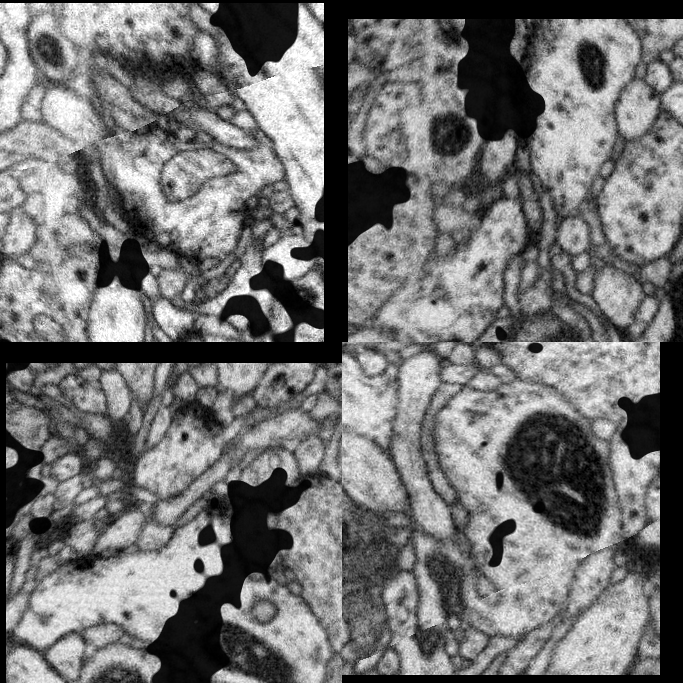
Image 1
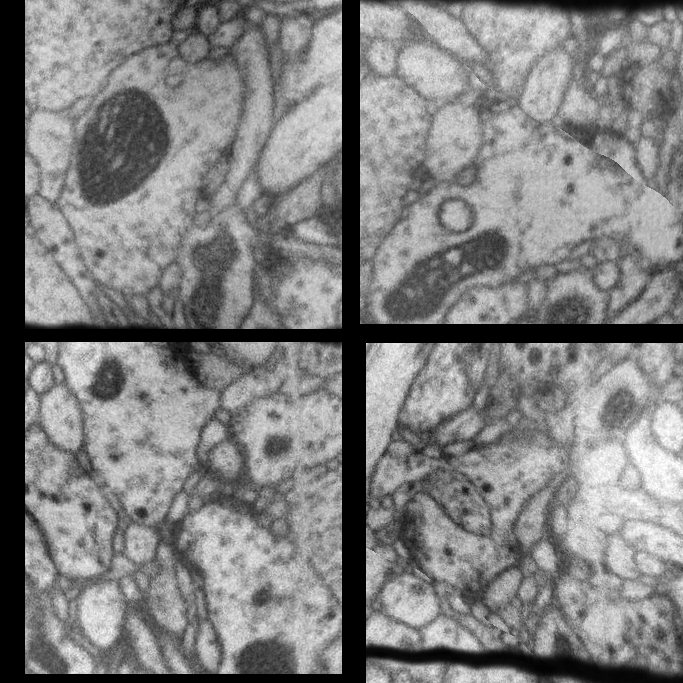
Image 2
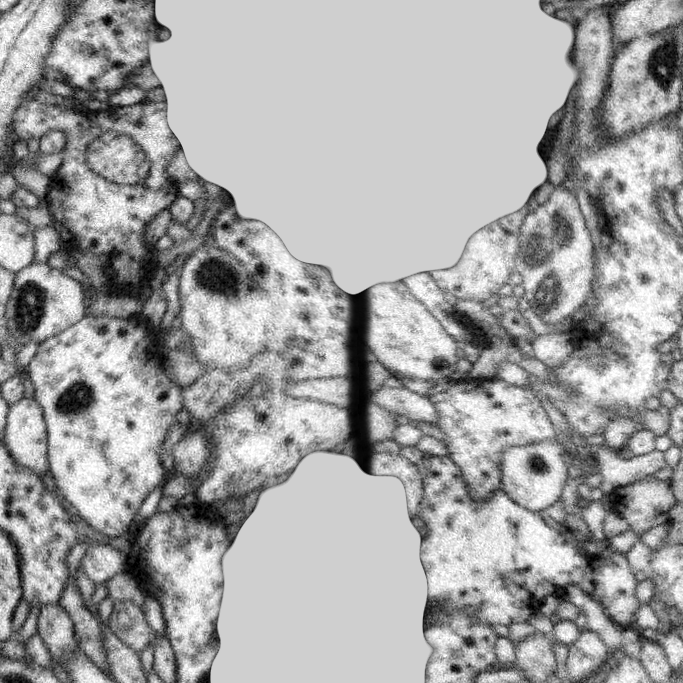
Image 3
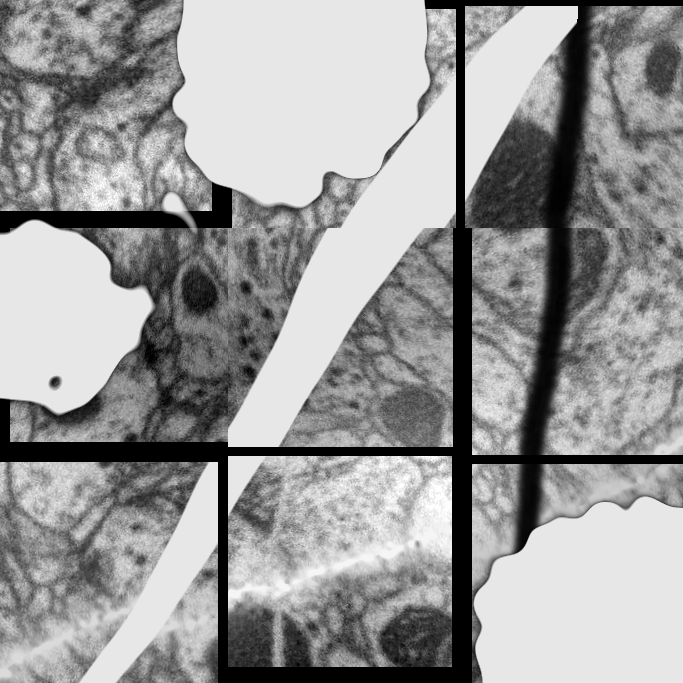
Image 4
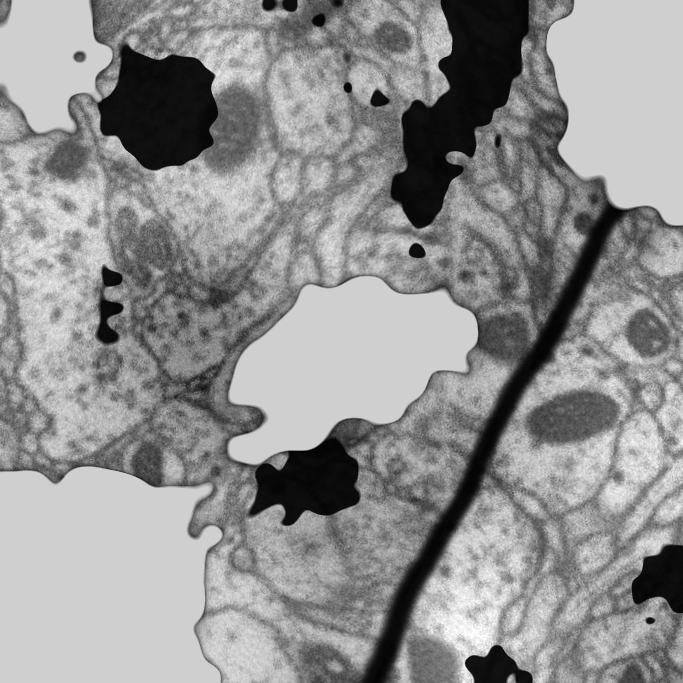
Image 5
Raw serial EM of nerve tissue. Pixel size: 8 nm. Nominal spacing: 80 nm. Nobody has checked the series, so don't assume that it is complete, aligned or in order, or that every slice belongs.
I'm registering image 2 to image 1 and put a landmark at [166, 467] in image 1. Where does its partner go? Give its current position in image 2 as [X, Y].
[530, 25]

